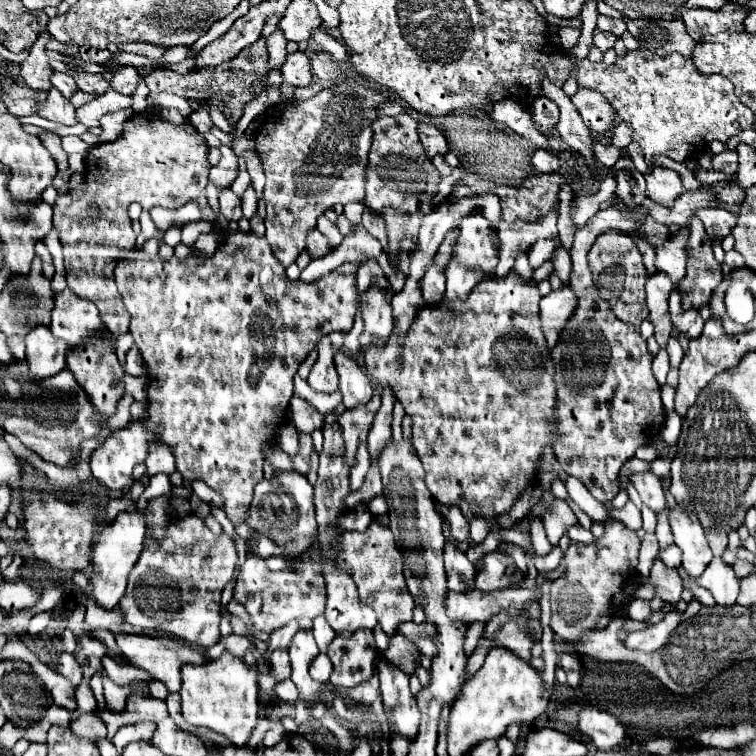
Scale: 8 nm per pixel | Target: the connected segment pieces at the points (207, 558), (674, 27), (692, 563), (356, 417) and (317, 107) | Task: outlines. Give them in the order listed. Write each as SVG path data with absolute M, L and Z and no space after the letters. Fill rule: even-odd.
M188 515L188 521L184 519L172 521L168 525L168 531L174 531L174 533L168 533L168 537L164 537L162 541L154 541L150 537L144 541L142 555L136 561L132 573L128 575L128 589L118 607L124 613L124 619L144 633L162 631L186 643L208 649L216 645L220 639L220 619L222 619L220 595L226 583L232 579L232 573L238 561L236 545L226 533L214 535L204 525L204 521L196 515Z
M638 19L638 21L626 21L628 31L638 39L640 45L646 49L652 49L658 57L666 57L668 53L680 53L684 57L690 57L696 41L686 33L684 23L680 19L664 21L648 21L648 19Z
M690 503L670 509L670 527L676 545L682 549L682 567L690 577L700 577L712 561L712 551Z
M374 389L372 401L368 405L360 405L356 409L344 411L338 417L338 425L344 435L344 463L352 467L356 463L356 451L360 441L366 441L368 429L372 427L372 419L380 407L380 391Z
M354 79L342 81L332 89L324 89L308 101L290 99L266 109L264 123L254 133L256 153L262 161L266 175L266 191L264 201L267 206L273 206L273 211L266 211L266 239L272 247L274 257L284 267L292 265L298 255L304 251L306 233L314 229L318 218L334 205L346 203L364 203L364 181L366 181L366 165L372 129L370 123L376 119L374 107L388 101L384 91L374 89L366 83L358 83Z

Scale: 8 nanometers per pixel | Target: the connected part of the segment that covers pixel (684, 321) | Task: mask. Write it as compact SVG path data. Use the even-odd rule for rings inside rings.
M672 291L670 293L670 319L672 319L672 327L674 327L674 337L688 337L688 339L698 339L702 335L702 327L704 327L704 319L700 317L698 309L682 309L680 305L680 293Z

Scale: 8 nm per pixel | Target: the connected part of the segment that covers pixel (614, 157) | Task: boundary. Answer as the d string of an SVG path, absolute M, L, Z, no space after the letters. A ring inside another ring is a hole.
M599 142L593 143L594 155L598 162L604 167L612 167L621 157L620 148L611 146L604 147Z

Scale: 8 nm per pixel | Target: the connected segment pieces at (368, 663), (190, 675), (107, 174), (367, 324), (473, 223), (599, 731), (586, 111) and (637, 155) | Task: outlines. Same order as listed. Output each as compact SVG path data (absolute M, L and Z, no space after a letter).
M354 633L352 637L336 637L326 655L332 661L330 683L336 687L356 687L374 675L374 635Z
M228 651L206 665L184 665L182 669L182 715L194 727L206 727L224 735L234 747L246 747L258 721L258 669L250 669Z
M146 107L140 115L132 115L124 123L122 135L116 141L94 145L90 149L86 169L92 181L100 181L100 197L88 193L88 205L104 205L104 197L144 203L146 209L156 205L178 209L188 201L196 201L200 207L208 205L208 145L178 109Z
M372 287L366 295L362 295L362 319L364 331L360 335L360 353L372 345L384 347L394 329L394 323L390 301L378 287Z
M478 211L464 217L454 259L466 267L494 273L494 269L498 265L498 253L492 247L492 235L494 233L488 229L480 231Z
M586 705L580 711L580 733L586 735L600 751L612 751L624 743L628 729L616 721L614 715Z
M578 89L578 93L572 97L572 103L590 131L602 133L612 125L612 105L608 105L608 101L600 97L600 93Z
M632 142L626 147L626 149L630 158L632 158L633 160L636 170L638 170L643 175L645 175L646 173L650 173L652 168L646 164L642 149L638 145L638 143Z

